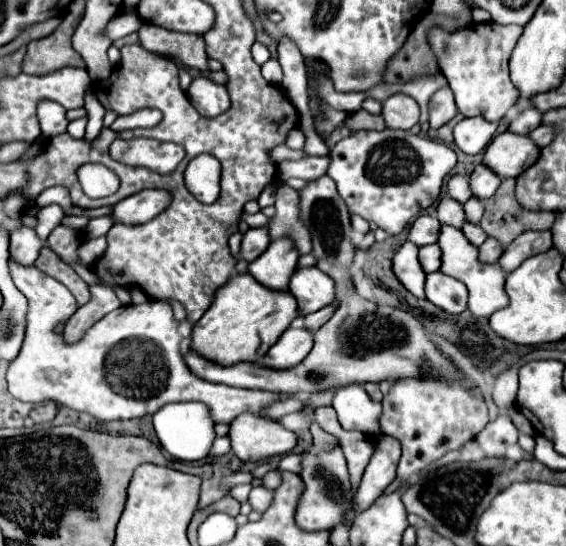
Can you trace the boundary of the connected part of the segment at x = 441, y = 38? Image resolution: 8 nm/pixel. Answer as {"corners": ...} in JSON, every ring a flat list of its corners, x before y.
{"corners":[[493,21,471,23,459,31,447,31,439,25,433,25,427,31,427,41,437,57,439,71,447,77,449,87,455,93,457,109,463,117,481,115,487,121,501,121,517,103,519,89,509,79,507,63,521,33,523,27,519,25,499,25]]}

